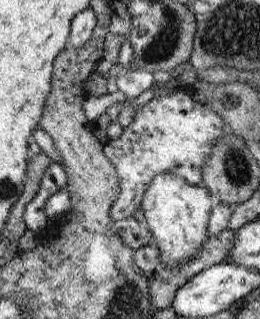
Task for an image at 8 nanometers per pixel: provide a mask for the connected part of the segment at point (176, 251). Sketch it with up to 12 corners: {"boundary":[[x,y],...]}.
{"boundary":[[160,173],[141,203],[167,267],[210,237],[211,194]]}

